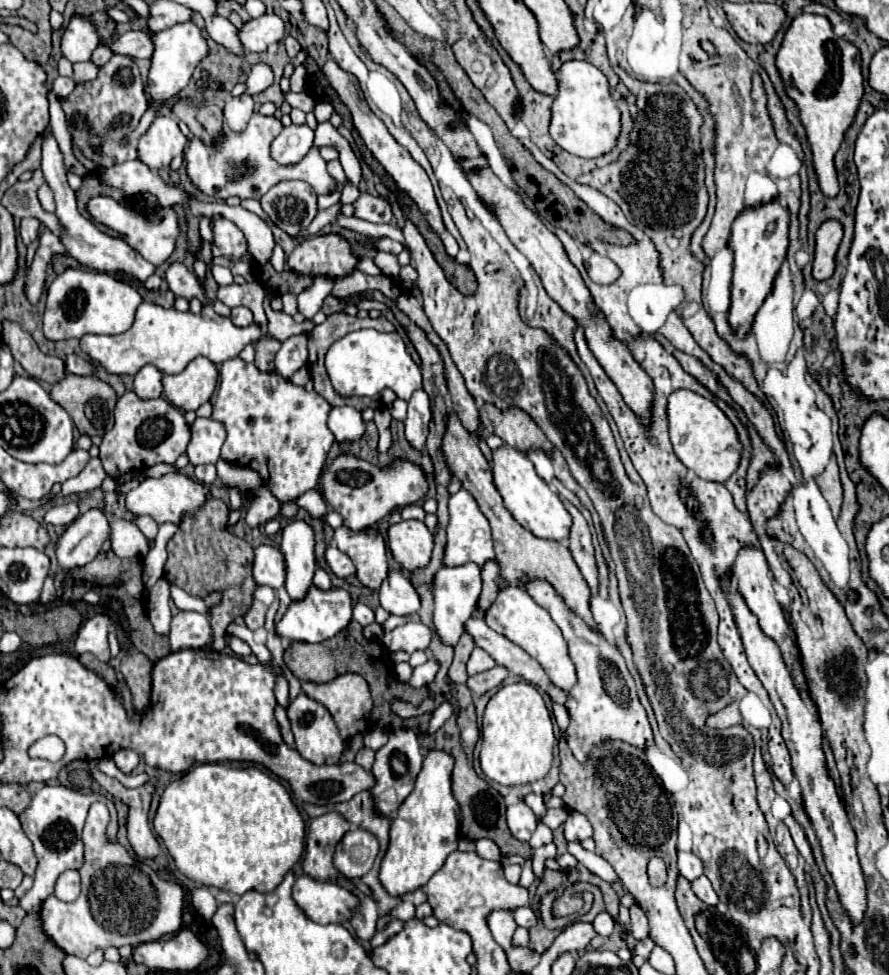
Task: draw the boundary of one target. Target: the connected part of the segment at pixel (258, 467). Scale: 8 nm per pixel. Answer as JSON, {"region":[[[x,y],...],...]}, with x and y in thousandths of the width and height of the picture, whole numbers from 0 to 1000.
{"region":[[[259,367],[247,377],[247,396],[241,408],[238,431],[247,433],[254,441],[254,453],[250,457],[250,470],[259,476],[288,482],[295,496],[315,513],[315,529],[331,531],[335,527],[333,513],[358,498],[360,482],[367,474],[367,466],[373,459],[373,443],[367,437],[369,421],[373,416],[355,402],[346,402],[340,396],[331,396],[326,390],[310,382],[292,382],[286,373],[277,373],[270,367]]]}

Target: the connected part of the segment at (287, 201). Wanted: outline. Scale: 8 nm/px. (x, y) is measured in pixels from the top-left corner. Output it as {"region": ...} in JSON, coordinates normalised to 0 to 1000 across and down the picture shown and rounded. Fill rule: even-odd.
{"region":[[[340,185],[313,187],[295,201],[292,209],[306,228],[326,242],[344,234],[358,217],[355,197]]]}

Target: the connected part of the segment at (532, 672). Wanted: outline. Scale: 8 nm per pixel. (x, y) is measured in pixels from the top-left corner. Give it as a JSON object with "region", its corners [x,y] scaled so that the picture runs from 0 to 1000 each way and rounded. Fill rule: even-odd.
{"region":[[[533,628],[524,636],[522,648],[526,648],[531,652],[533,661],[538,665],[542,665],[544,669],[549,669],[562,683],[569,683],[571,689],[587,693],[589,697],[594,697],[596,702],[601,702],[610,710],[614,710],[623,720],[634,722],[634,710],[625,708],[625,704],[621,704],[621,699],[616,699],[616,693],[607,687],[607,681],[603,677],[598,677],[594,671],[589,671],[589,667],[585,667],[580,661],[571,658],[571,654],[551,646],[549,640],[540,634],[540,630]]]}

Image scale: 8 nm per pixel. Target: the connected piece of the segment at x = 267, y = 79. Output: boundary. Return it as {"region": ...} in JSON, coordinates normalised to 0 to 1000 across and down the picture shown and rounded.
{"region":[[[288,66],[277,82],[277,96],[286,98],[297,94],[306,86],[306,72],[299,66]]]}

